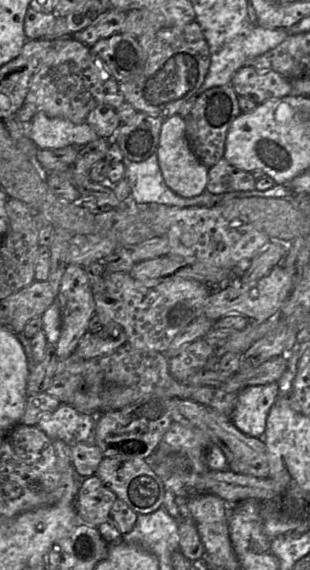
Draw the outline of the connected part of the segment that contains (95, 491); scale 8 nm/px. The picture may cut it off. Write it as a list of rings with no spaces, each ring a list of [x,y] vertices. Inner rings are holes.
[[[96,476],[82,480],[75,509],[79,524],[97,528],[110,517],[110,511],[117,496]]]

